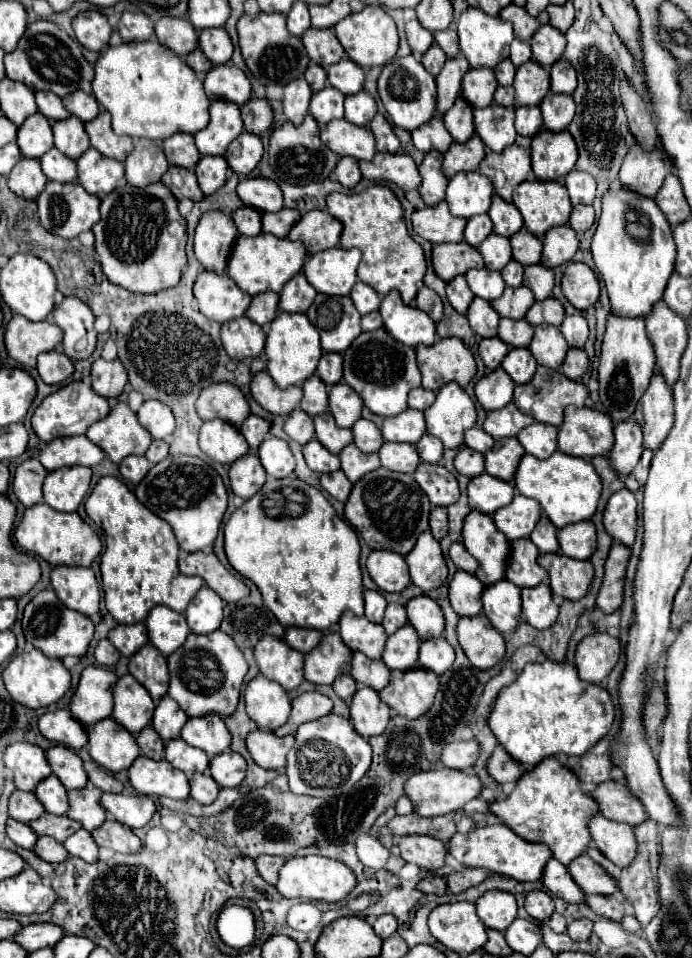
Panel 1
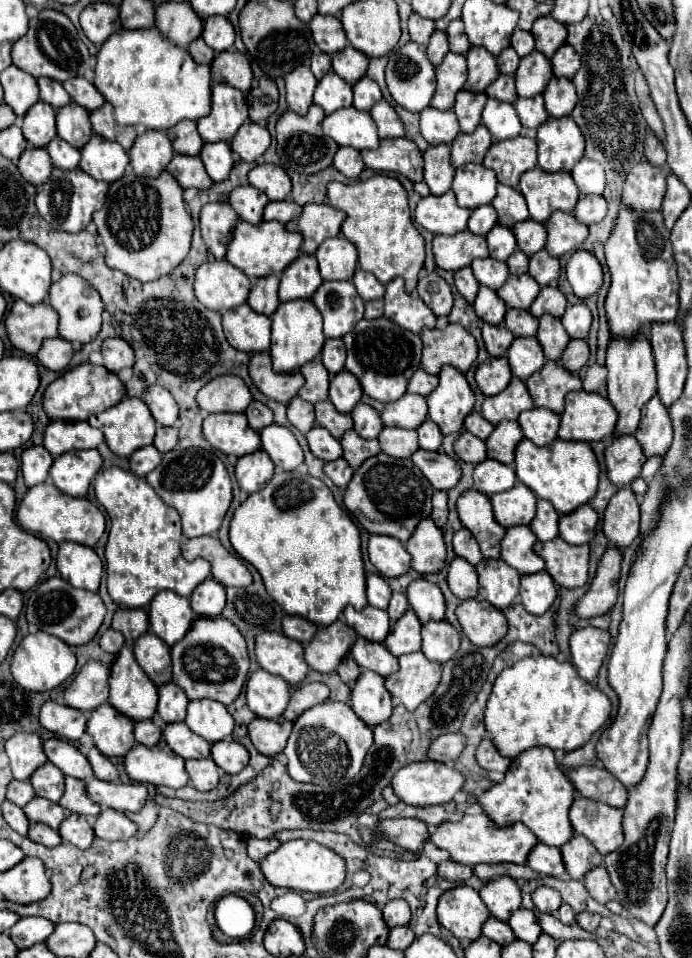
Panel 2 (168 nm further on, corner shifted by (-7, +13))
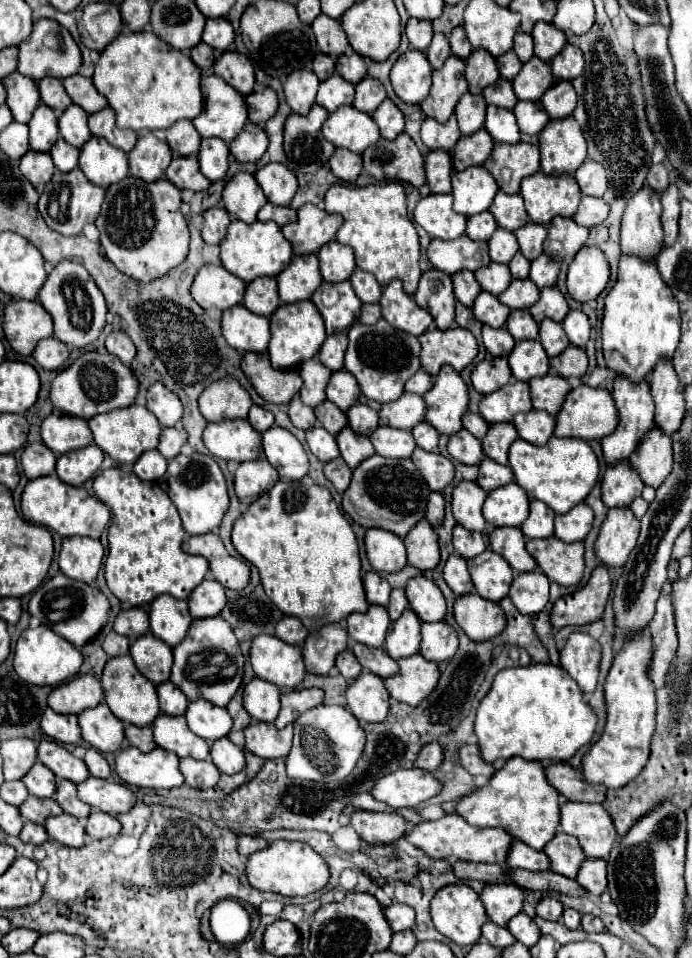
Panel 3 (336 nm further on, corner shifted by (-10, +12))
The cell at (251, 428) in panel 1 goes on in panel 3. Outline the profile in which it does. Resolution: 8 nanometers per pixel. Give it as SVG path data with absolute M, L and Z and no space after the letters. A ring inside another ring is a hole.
M252 405L250 413L248 413L248 421L256 431L264 433L266 429L270 429L274 425L274 415L270 411L258 407L258 405Z

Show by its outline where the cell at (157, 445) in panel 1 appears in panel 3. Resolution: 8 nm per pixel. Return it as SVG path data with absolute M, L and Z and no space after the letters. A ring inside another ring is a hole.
M164 427L162 435L160 435L160 443L158 443L158 451L166 457L166 459L174 459L180 453L180 447L186 443L188 435L184 429L178 427Z

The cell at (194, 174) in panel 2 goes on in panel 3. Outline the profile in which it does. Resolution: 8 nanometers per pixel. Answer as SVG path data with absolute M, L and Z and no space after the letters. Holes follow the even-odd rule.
M174 157L166 171L166 177L178 189L190 189L194 193L206 191L210 187L210 179L206 179L200 173L200 165L196 157Z

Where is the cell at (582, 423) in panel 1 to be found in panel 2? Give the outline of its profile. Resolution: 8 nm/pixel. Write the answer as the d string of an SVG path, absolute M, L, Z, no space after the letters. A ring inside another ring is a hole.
M569 392L565 396L565 412L561 414L559 438L597 442L615 434L617 412L607 398L595 392Z

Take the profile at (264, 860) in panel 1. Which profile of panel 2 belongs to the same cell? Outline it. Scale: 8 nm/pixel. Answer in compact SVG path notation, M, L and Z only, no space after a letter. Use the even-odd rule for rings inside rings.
M251 838L247 844L247 854L255 860L255 862L263 862L267 854L275 852L281 846L281 842L277 838L269 838L269 840L257 840Z

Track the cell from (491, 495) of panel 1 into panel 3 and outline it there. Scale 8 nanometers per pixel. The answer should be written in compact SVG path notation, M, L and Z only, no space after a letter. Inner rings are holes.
M484 459L480 463L480 473L478 473L478 485L484 489L484 491L494 491L506 483L510 483L514 477L510 473L510 467L504 467L504 465L498 465L496 461L490 461L490 459Z

